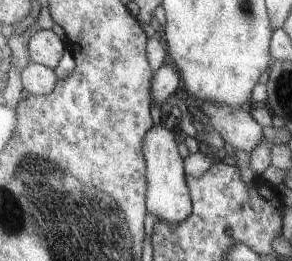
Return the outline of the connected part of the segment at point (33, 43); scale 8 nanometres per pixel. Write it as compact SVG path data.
M38 28L29 37L27 51L29 61L53 69L63 54L61 39L51 29Z

